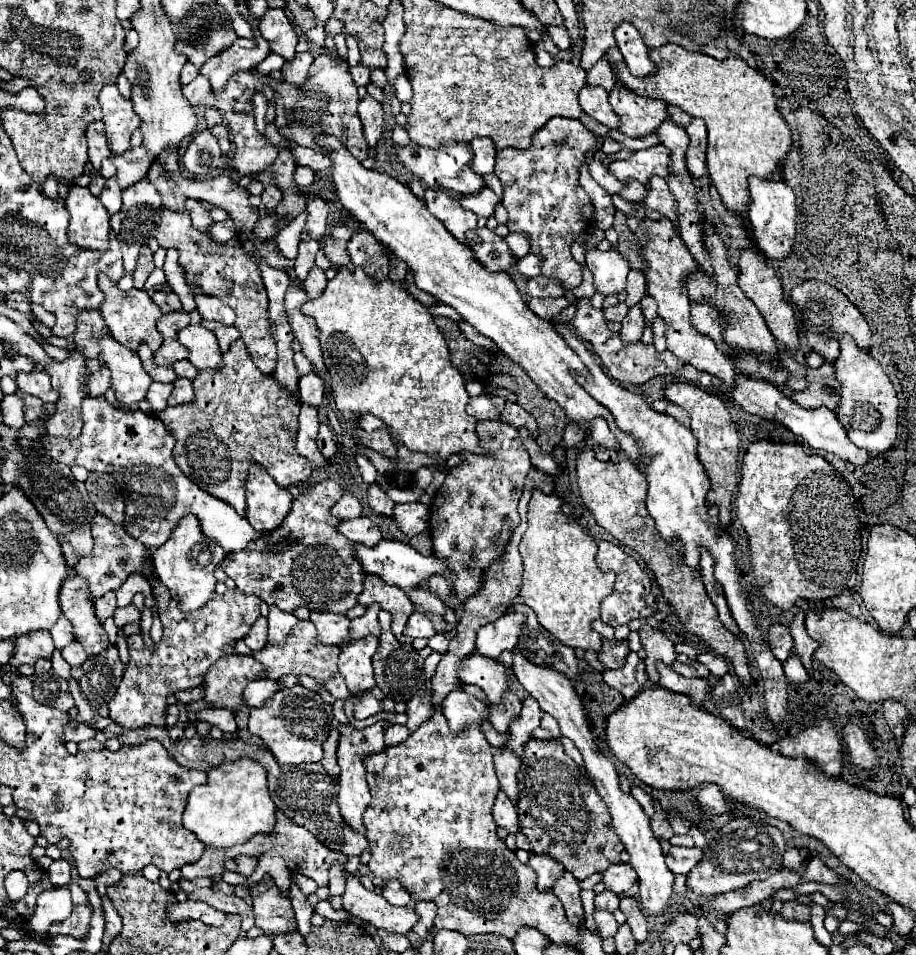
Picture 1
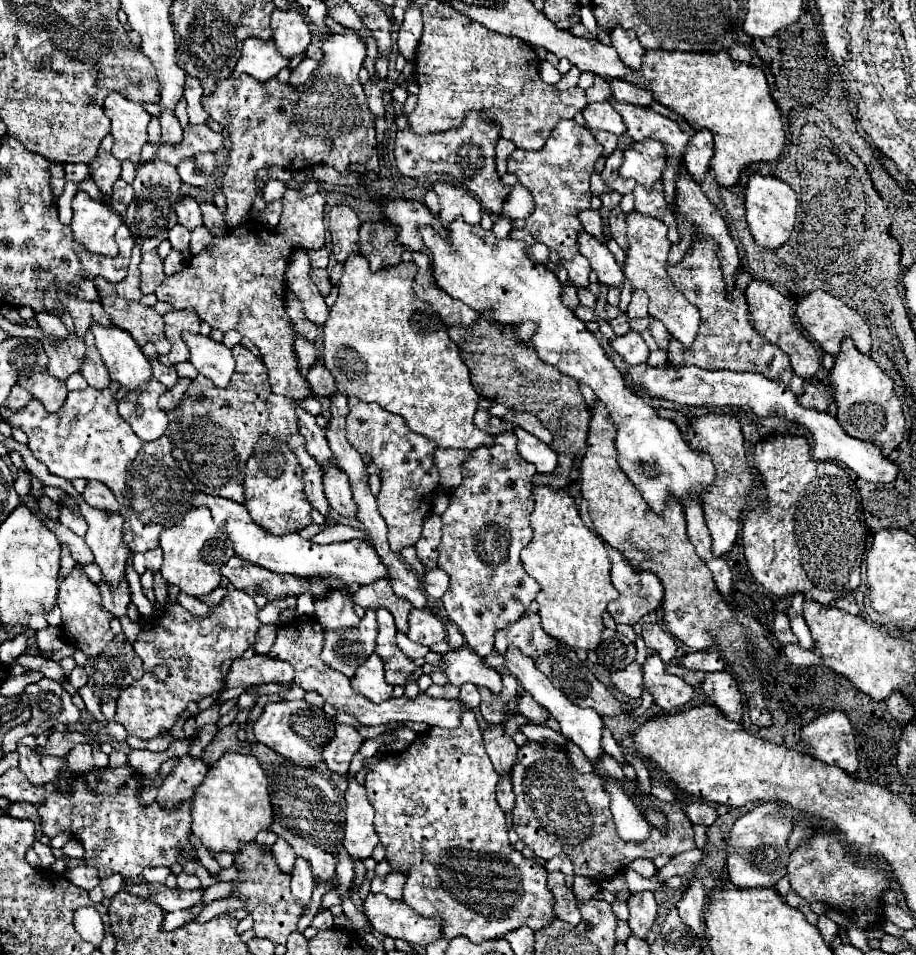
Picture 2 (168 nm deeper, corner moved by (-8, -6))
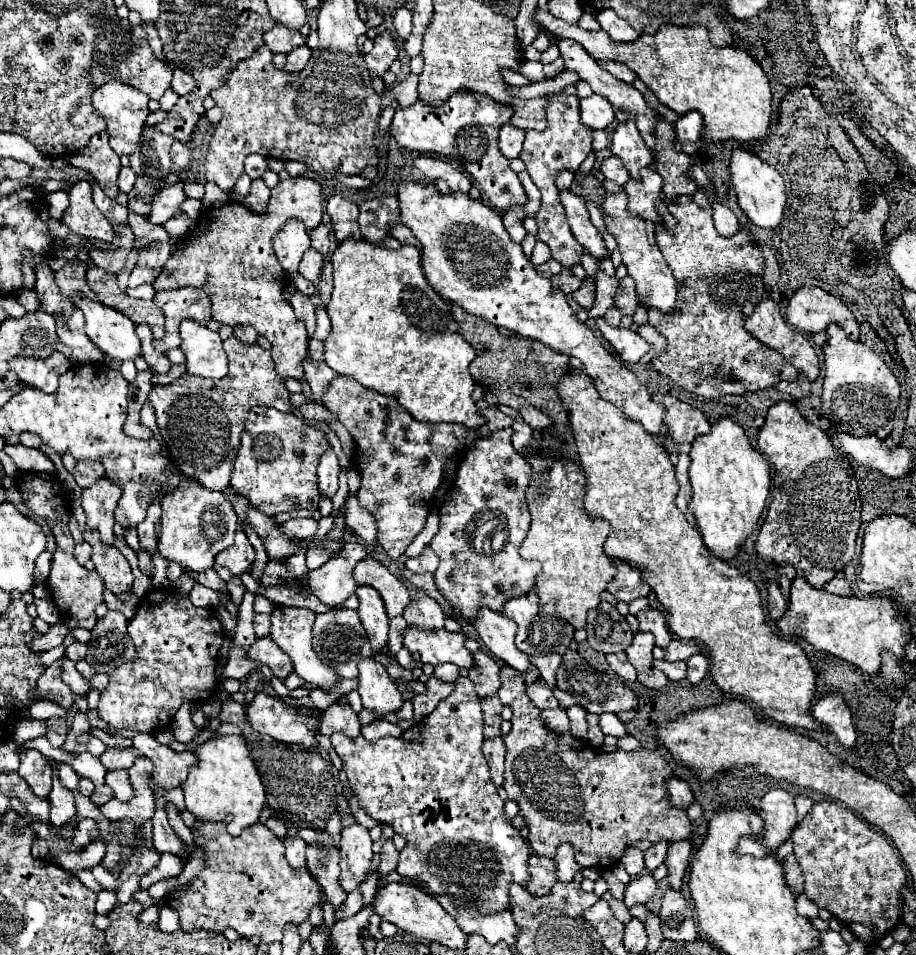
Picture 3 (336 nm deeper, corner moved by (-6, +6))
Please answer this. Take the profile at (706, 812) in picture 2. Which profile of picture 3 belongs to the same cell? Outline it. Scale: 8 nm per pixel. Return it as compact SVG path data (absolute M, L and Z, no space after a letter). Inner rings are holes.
M672 778L668 780L668 792L670 792L670 802L676 808L688 808L694 802L694 794L688 788L688 784L680 778Z

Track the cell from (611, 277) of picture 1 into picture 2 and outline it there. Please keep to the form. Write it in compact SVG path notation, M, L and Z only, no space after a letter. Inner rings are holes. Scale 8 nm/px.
M580 230L578 234L578 250L582 256L586 256L592 264L592 270L598 274L598 280L606 286L622 286L624 280L624 272L618 266L616 258L610 254L610 250L606 248L604 242L600 242L598 238L590 236L588 232Z

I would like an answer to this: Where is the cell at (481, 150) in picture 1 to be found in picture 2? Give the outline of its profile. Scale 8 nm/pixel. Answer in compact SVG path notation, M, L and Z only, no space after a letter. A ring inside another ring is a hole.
M500 138L498 140L498 146L496 146L496 168L498 168L498 174L506 174L506 160L510 158L510 154L516 150L514 142L510 140L504 140Z

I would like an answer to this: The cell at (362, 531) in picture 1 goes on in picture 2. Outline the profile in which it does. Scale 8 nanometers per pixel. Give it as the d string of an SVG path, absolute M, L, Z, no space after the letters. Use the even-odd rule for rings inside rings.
M334 524L334 526L326 526L324 530L320 530L316 536L312 536L310 540L314 544L330 544L330 542L348 542L354 538L362 538L364 534L352 526L346 524Z

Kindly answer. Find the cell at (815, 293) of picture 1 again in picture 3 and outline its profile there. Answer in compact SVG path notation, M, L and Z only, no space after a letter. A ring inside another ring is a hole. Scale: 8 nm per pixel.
M800 288L790 300L786 308L786 320L804 332L824 332L828 324L836 322L844 328L850 340L858 340L860 326L850 312L846 302L840 302L838 296L828 294L822 288Z

